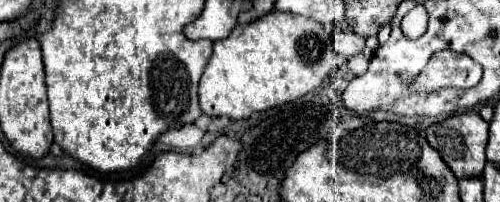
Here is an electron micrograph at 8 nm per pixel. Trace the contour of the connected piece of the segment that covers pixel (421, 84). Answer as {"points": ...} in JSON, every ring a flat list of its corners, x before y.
{"points":[[444,49,432,55,432,73,420,73,412,91,434,91,440,87,472,87,482,77,482,67,468,55]]}

